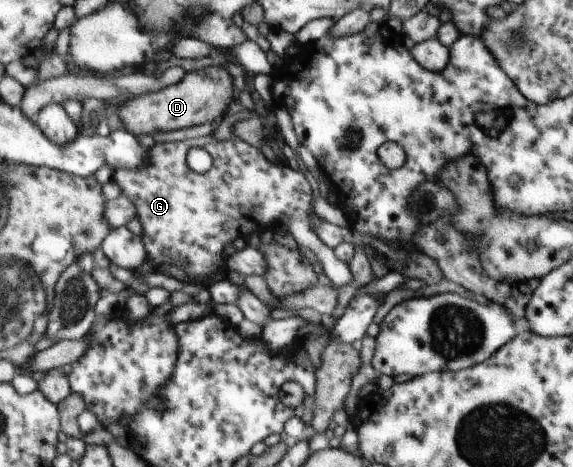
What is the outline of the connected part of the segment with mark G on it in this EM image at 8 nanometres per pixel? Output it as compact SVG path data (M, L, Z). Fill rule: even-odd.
M209 134L206 137L194 137L192 139L185 139L184 141L154 143L154 145L149 149L150 153L148 156L148 161L146 162L146 165L144 167L141 167L140 169L119 168L113 173L112 178L121 185L121 188L124 190L123 195L128 196L130 199L133 199L136 202L136 205L138 206L137 218L141 219L141 222L143 223L144 234L143 236L139 236L134 233L129 227L119 227L116 229L113 228L113 230L109 233L108 238L104 240L104 244L102 245L102 250L107 258L109 258L111 263L130 271L137 271L137 268L141 268L143 264L149 264L149 262L151 262L151 264L149 264L150 267L154 270L167 265L175 265L181 268L187 268L188 266L189 270L186 271L186 273L189 276L189 279L192 281L206 278L218 279L221 268L223 266L223 262L221 260L221 254L223 254L223 246L225 246L225 244L231 244L231 242L233 242L233 240L235 240L237 236L249 236L249 234L252 234L253 238L255 238L256 235L261 233L263 230L269 229L271 226L273 226L273 222L275 222L275 218L277 218L278 224L275 225L275 227L285 226L286 231L291 232L291 236L293 236L299 248L301 246L308 248L309 250L311 250L311 252L313 252L313 254L315 254L318 262L320 262L321 266L323 266L323 273L330 280L331 284L333 284L335 287L340 287L348 285L352 281L352 274L349 270L348 264L344 261L339 260L339 258L337 258L337 256L333 253L333 249L325 246L321 242L320 237L311 232L311 226L309 226L309 216L307 216L307 210L309 210L309 206L311 206L311 196L313 196L313 194L311 194L309 182L305 180L305 176L303 176L301 172L289 170L289 167L286 167L285 165L275 166L275 164L269 163L254 146L251 146L250 144L247 144L246 142L243 142L237 138L234 138L233 140L229 139L228 141L217 142L217 140L215 140L215 138L213 138L213 136ZM194 146L203 147L205 148L205 150L208 150L211 153L214 163L213 168L211 168L210 171L207 171L206 173L198 173L189 166L187 153Z

